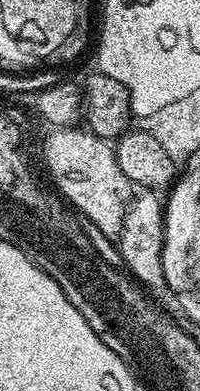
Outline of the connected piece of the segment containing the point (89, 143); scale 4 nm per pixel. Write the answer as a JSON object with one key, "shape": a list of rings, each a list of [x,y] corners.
{"shape":[[[80,126],[57,127],[49,132],[44,140],[44,164],[56,183],[56,192],[106,236],[119,237],[129,201],[134,196],[134,185],[122,170],[115,147],[104,137]]]}

